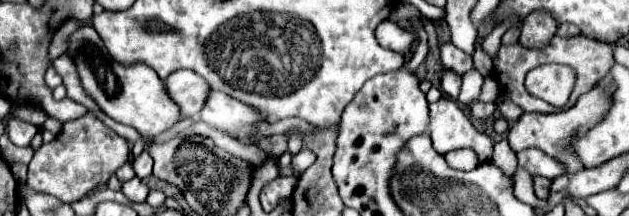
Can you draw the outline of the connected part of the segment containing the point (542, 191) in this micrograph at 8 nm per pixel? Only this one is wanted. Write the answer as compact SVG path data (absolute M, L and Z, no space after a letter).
M535 177L535 195L539 199L547 199L549 197L549 189L551 189L551 179Z

